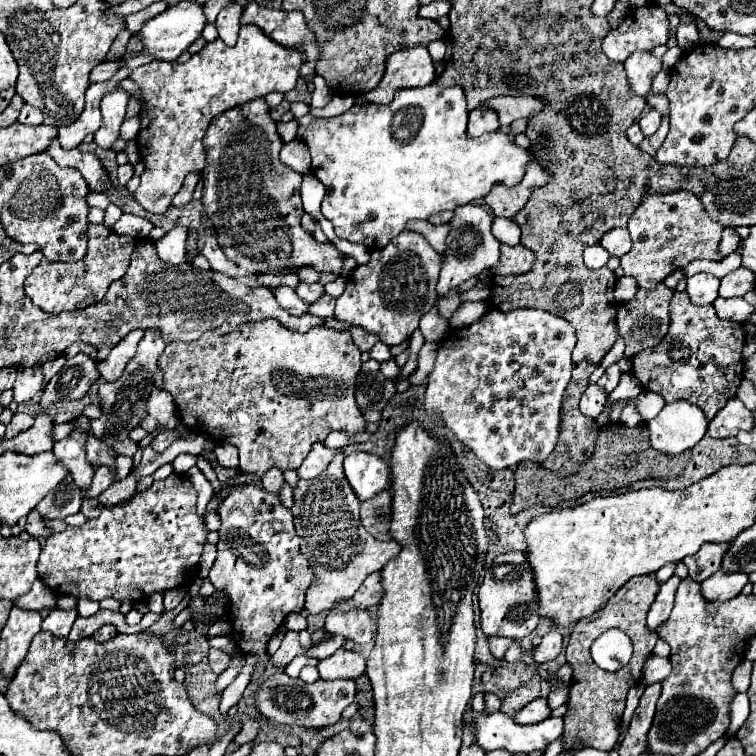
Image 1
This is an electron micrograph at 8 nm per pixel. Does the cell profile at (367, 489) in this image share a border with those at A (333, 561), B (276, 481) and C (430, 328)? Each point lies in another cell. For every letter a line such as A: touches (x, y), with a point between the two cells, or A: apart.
A: touches (347, 481)
B: apart
C: apart

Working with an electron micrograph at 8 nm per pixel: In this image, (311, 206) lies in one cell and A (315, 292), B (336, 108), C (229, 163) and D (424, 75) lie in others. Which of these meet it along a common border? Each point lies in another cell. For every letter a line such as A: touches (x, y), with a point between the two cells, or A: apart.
A: apart
B: apart
C: touches (300, 194)
D: apart

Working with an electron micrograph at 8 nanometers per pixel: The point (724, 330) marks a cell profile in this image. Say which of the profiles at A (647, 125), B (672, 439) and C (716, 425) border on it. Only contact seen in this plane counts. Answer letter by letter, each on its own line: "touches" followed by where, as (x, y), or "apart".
A: apart
B: touches (693, 404)
C: touches (722, 408)

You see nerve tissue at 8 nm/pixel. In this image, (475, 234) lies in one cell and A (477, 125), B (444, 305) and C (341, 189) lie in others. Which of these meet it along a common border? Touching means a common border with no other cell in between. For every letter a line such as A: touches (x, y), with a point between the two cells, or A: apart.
A: apart
B: touches (446, 294)
C: touches (464, 204)

